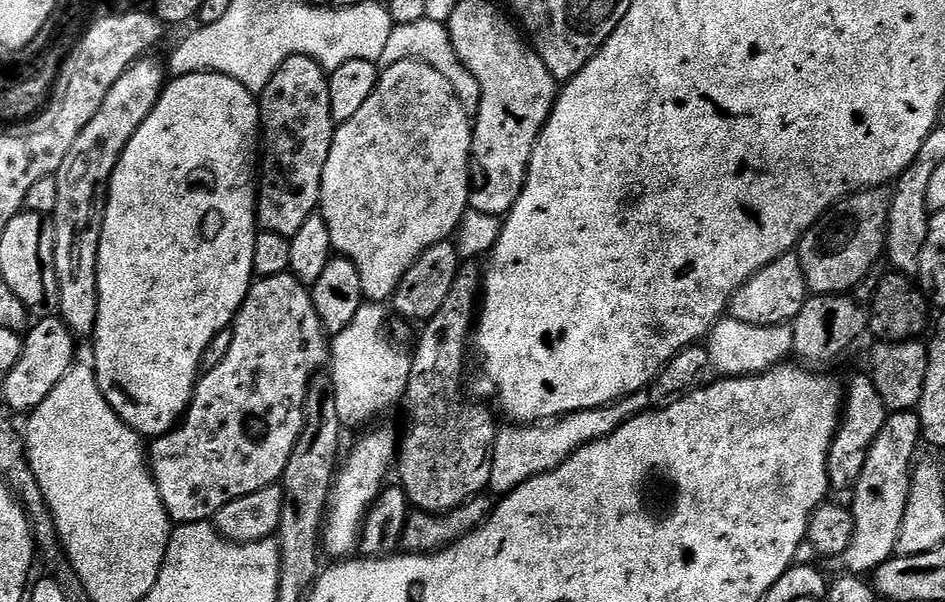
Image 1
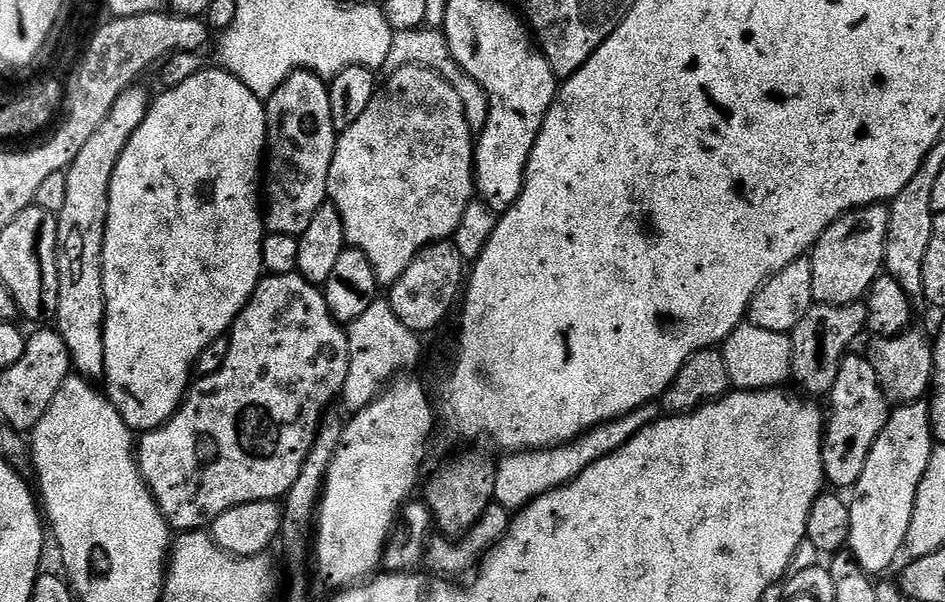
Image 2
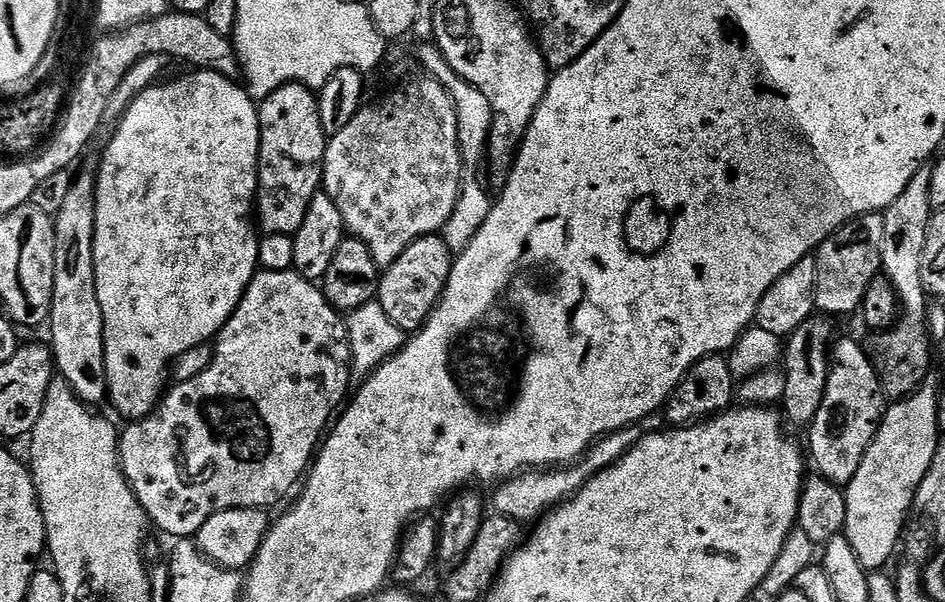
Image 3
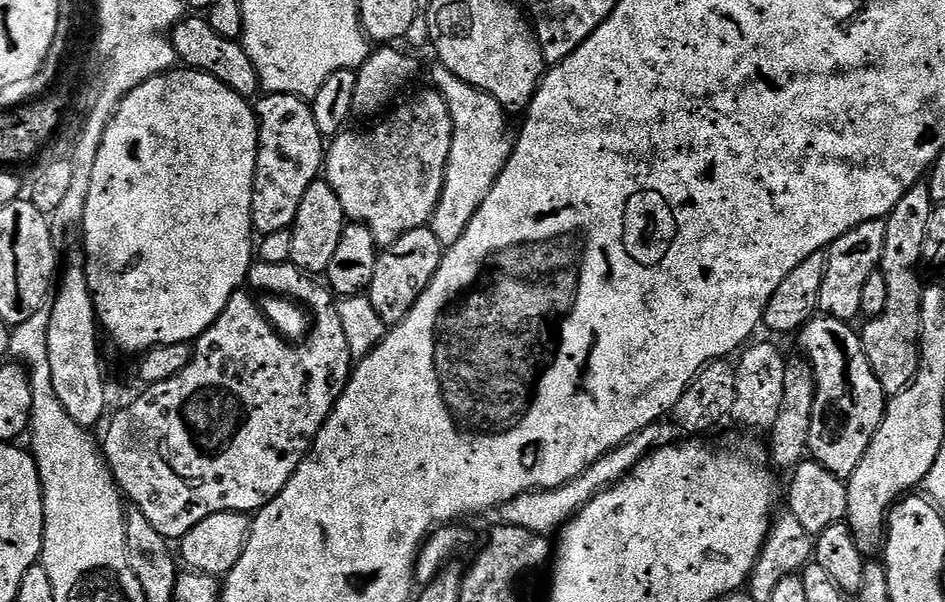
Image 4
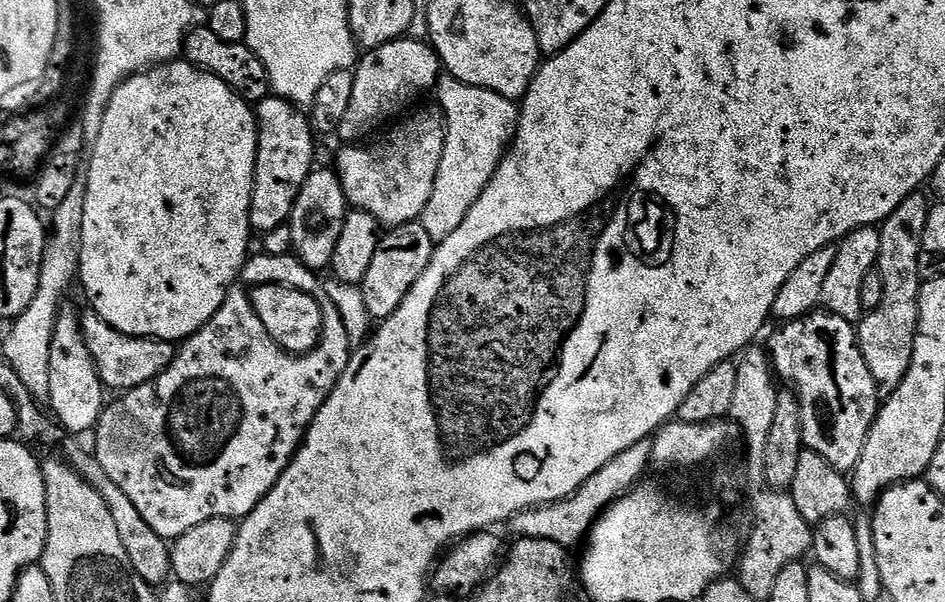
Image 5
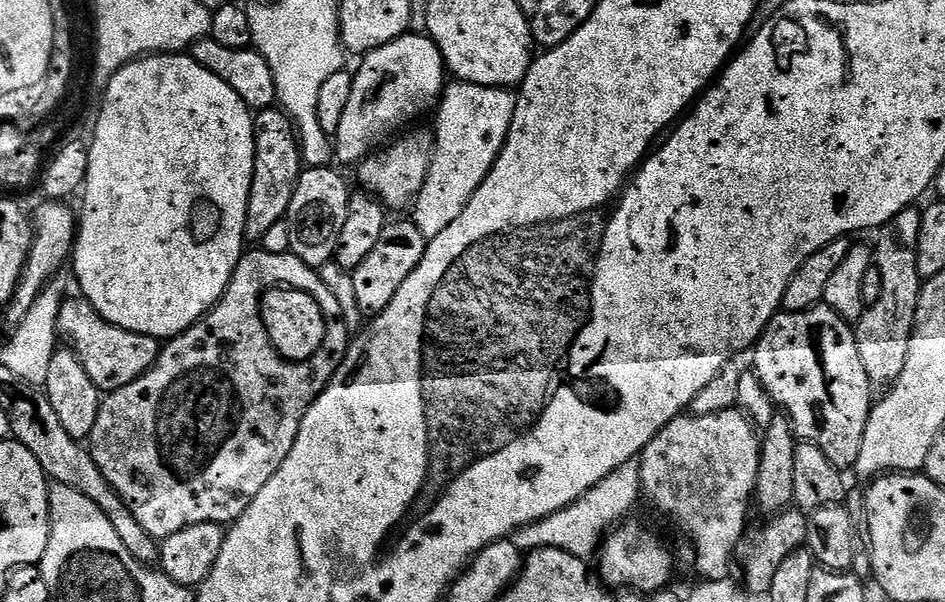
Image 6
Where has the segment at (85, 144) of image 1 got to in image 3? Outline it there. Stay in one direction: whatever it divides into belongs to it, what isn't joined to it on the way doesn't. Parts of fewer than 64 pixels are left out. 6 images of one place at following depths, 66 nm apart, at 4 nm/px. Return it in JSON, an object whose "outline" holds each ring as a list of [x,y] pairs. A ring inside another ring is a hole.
{"outline":[[[88,172],[72,182],[62,210],[54,214],[56,249],[54,250],[54,294],[48,315],[47,331],[52,331],[50,347],[59,379],[72,387],[85,404],[96,406],[108,395],[108,379],[104,365],[104,319],[98,306],[98,290],[94,278],[94,222],[96,221],[97,177]]]}

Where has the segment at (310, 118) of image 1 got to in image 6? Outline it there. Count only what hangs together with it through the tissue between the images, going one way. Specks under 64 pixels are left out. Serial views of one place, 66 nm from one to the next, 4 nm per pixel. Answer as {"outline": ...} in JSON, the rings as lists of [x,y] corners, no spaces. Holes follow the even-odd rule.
{"outline":[[[273,106],[254,116],[256,126],[256,157],[254,178],[250,190],[250,202],[246,214],[245,241],[263,241],[266,230],[271,230],[278,221],[288,215],[290,198],[294,198],[296,183],[302,171],[300,142],[287,112]]]}

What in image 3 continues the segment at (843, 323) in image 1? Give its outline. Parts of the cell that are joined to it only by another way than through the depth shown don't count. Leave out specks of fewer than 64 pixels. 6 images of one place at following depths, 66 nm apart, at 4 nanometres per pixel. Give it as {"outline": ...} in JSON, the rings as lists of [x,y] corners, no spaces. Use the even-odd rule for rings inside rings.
{"outline":[[[814,314],[787,337],[786,347],[782,352],[782,369],[785,376],[782,416],[791,427],[793,424],[796,428],[804,428],[803,430],[811,429],[818,414],[818,406],[822,406],[830,367],[830,345],[834,340],[831,323],[833,324],[833,321],[827,315]]]}

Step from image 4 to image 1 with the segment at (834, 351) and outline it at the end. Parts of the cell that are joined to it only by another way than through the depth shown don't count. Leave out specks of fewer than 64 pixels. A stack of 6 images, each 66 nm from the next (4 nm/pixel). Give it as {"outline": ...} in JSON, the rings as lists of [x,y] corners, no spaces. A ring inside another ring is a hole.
{"outline":[[[871,375],[856,376],[846,388],[846,399],[842,404],[842,419],[836,436],[828,451],[828,483],[831,491],[853,490],[862,470],[866,466],[868,452],[889,418],[888,407],[882,402],[882,394],[874,386]]]}

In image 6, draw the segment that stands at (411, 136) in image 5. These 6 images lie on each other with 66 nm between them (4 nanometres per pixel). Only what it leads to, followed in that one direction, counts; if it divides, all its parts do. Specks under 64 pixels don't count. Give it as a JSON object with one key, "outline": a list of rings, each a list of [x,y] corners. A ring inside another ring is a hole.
{"outline":[[[431,131],[412,132],[401,140],[393,139],[389,148],[373,151],[371,156],[365,156],[355,169],[356,176],[365,193],[373,200],[379,200],[385,209],[404,208],[415,204],[416,196],[426,182],[430,170],[434,136]]]}

